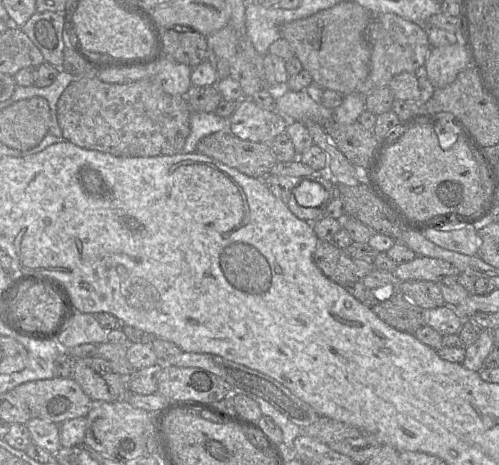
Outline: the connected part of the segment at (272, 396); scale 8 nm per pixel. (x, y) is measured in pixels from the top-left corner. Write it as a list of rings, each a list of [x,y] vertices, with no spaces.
[[[181,352],[180,354],[171,357],[158,359],[157,363],[162,367],[196,367],[205,369],[227,381],[232,387],[241,388],[247,392],[262,398],[264,401],[269,403],[282,415],[284,415],[291,422],[299,427],[307,427],[316,422],[320,415],[305,401],[293,394],[287,387],[282,383],[271,377],[270,375],[258,371],[256,369],[249,368],[245,365],[238,364],[231,360],[227,360],[221,356],[209,354],[209,353],[191,353]]]

